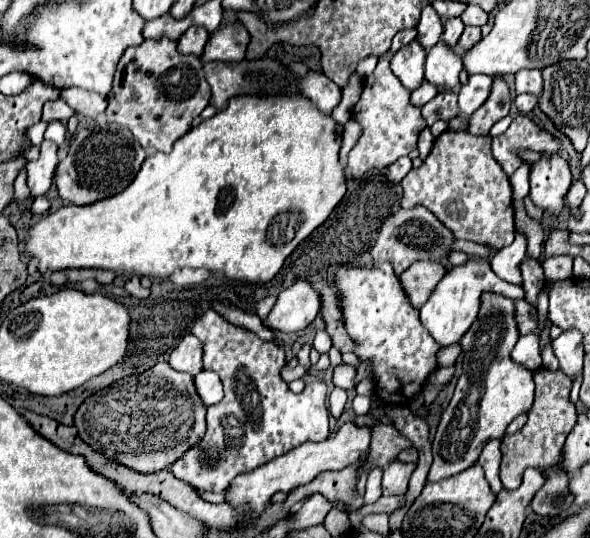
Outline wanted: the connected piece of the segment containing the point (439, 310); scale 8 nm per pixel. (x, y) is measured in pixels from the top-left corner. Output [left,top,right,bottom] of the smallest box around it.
[421,258,523,348]

